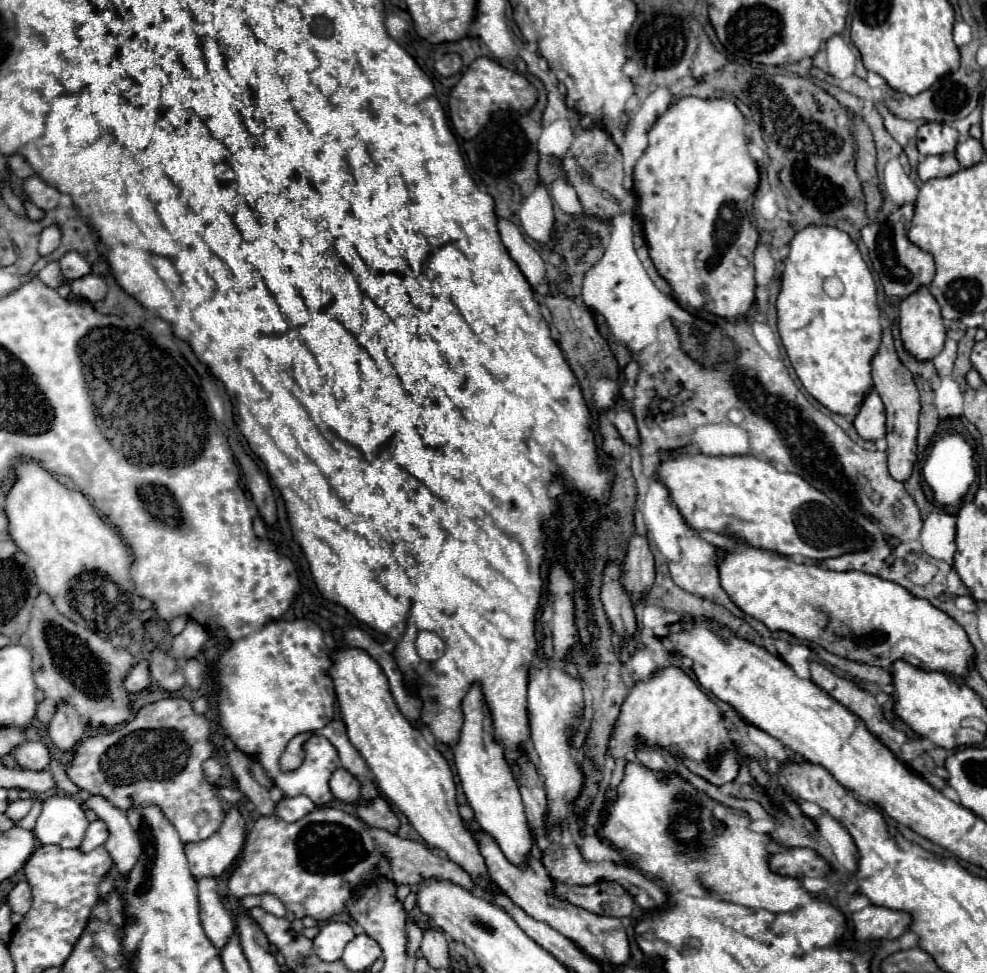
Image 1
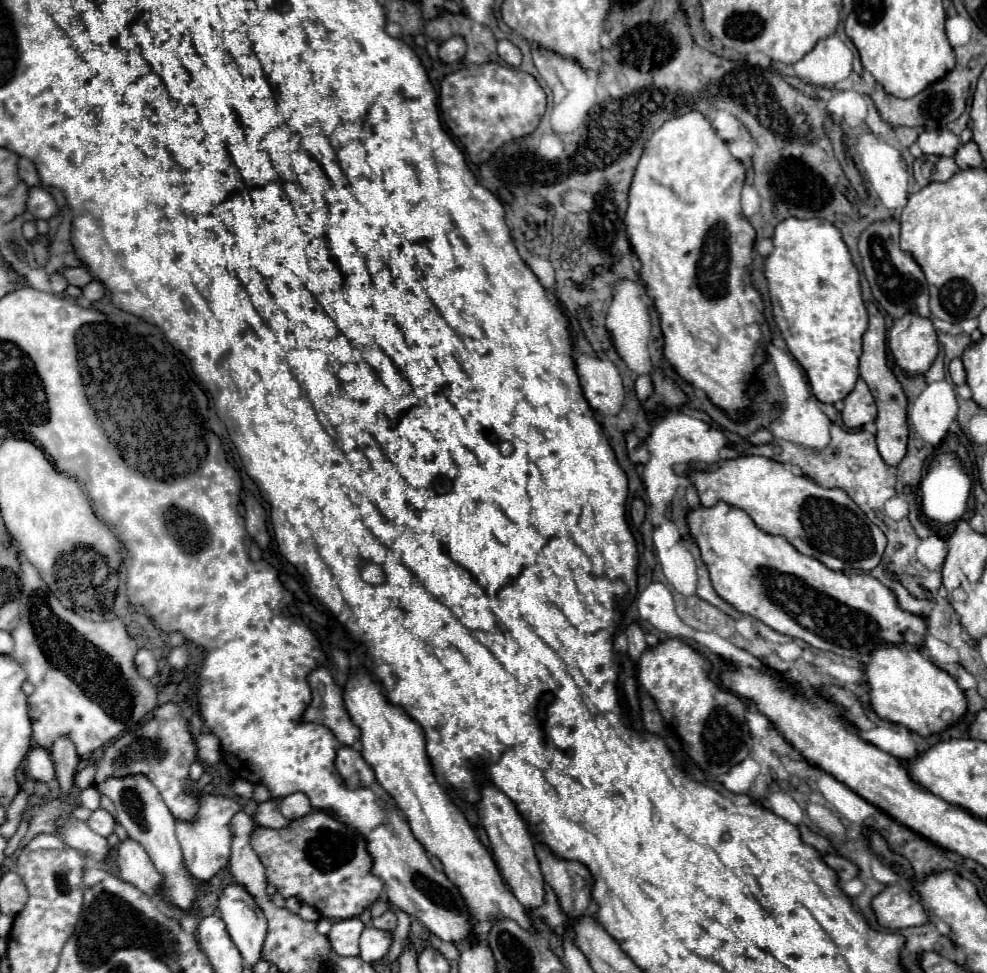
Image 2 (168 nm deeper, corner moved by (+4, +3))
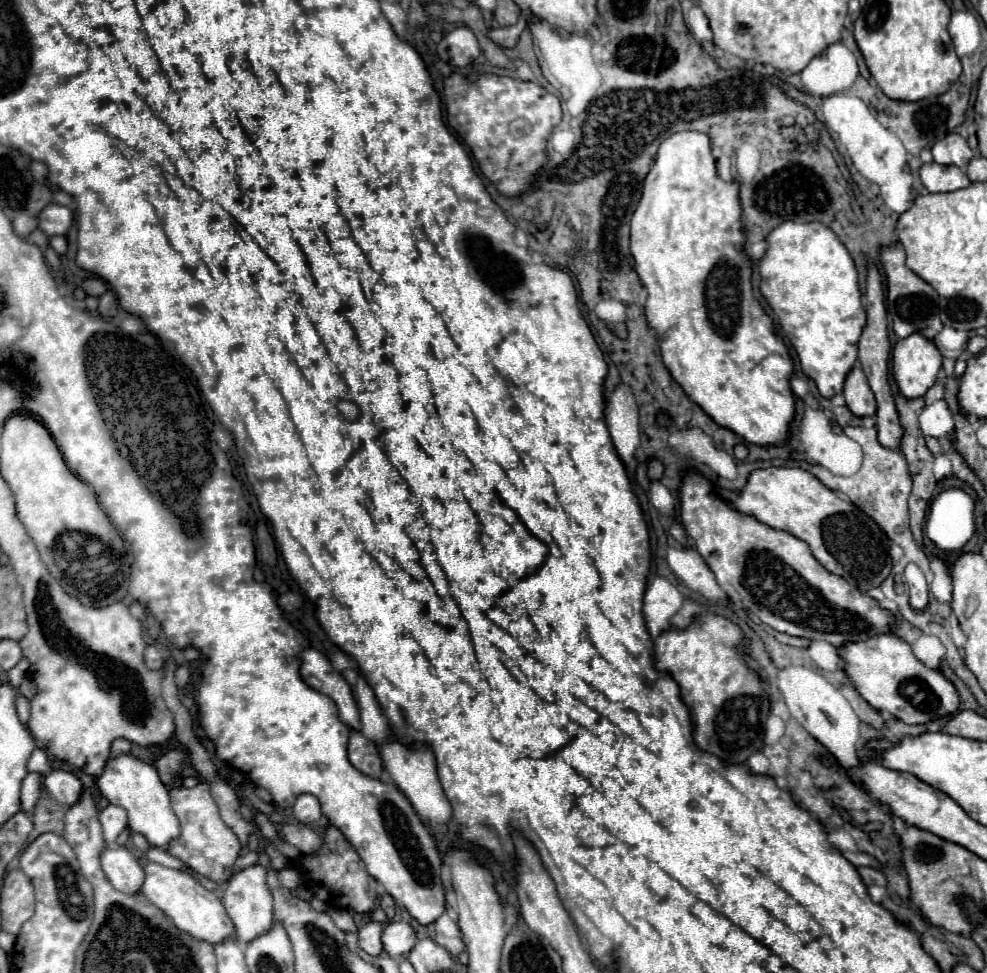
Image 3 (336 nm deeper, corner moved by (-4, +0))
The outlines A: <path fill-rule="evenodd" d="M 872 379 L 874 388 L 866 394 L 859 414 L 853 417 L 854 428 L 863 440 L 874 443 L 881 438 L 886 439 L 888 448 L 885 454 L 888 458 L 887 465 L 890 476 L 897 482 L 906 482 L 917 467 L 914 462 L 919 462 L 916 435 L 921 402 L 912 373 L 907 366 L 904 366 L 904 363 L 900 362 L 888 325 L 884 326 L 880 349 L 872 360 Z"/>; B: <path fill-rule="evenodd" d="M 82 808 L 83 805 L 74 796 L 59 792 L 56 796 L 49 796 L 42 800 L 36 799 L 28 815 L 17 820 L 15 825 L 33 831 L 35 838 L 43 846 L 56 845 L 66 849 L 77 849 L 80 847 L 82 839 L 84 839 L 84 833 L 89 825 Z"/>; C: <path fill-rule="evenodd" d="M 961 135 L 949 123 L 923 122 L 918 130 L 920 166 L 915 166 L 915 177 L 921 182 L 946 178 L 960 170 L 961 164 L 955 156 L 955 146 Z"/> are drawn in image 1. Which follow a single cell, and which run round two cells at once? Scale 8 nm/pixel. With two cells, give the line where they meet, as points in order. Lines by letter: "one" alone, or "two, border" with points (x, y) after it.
A: two, border (872, 389), (879, 396), (885, 409), (885, 437)
B: two, border (41, 800), (40, 811), (34, 822), (33, 830)
C: two, border (954, 153), (928, 154), (920, 157)

